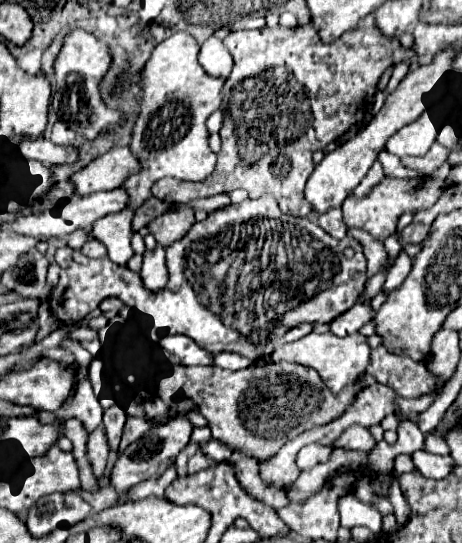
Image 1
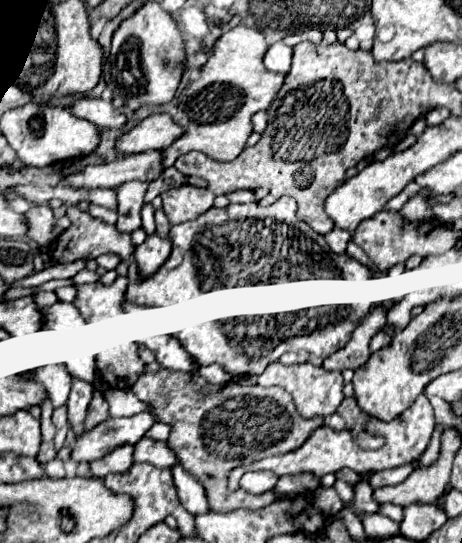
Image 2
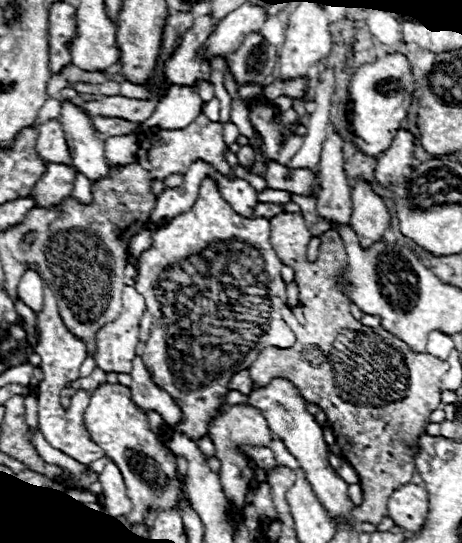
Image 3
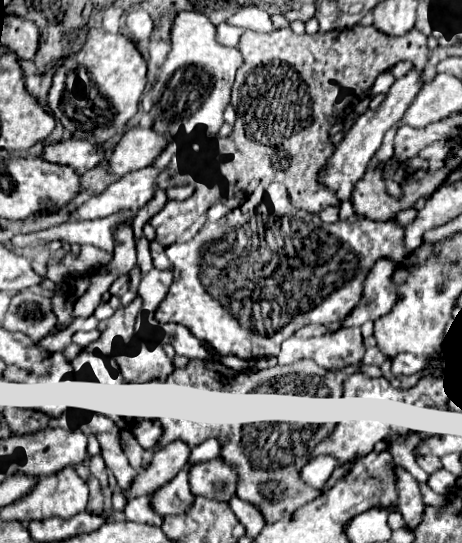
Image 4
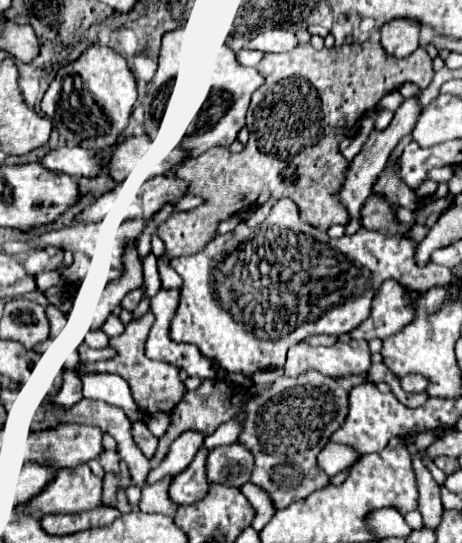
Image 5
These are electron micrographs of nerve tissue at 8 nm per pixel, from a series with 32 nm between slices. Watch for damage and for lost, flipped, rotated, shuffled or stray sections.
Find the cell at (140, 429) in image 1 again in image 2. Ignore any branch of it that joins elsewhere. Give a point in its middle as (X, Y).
(98, 413)

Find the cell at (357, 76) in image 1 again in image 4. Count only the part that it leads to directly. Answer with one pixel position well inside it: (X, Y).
(294, 89)

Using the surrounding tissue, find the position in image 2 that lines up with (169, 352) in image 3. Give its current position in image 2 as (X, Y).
(320, 330)

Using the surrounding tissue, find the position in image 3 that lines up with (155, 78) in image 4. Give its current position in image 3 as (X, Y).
(422, 262)

